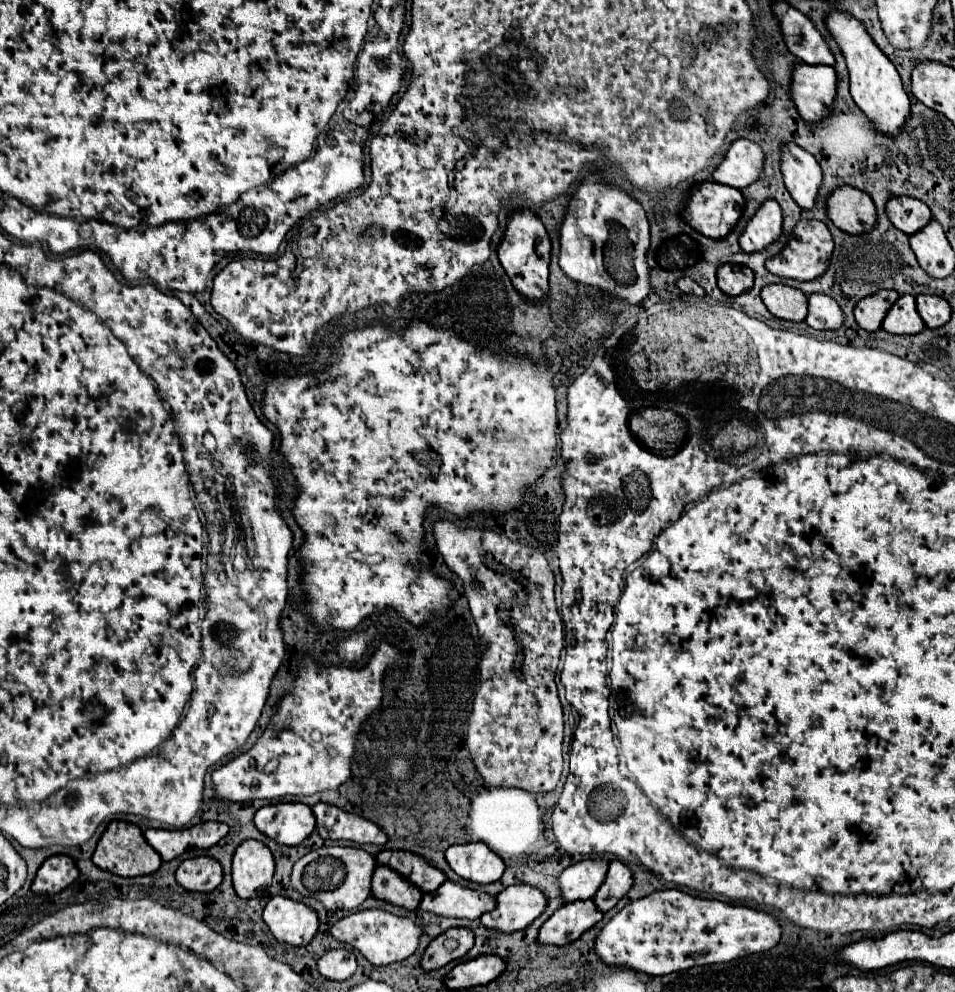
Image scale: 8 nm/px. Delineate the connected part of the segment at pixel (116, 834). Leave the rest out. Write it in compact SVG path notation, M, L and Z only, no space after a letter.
M113 820L107 830L103 832L97 848L95 848L95 854L93 854L93 862L101 868L101 870L107 870L107 872L113 872L113 874L119 874L119 876L145 876L145 874L153 874L155 870L159 870L161 866L161 856L145 842L143 838L143 832L135 826L135 824L129 824L129 822L123 822L123 820Z

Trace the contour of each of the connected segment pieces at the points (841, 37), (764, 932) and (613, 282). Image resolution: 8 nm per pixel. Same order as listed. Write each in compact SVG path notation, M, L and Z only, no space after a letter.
M831 12L827 18L827 28L837 40L839 48L843 50L843 56L847 60L849 76L851 76L851 96L855 104L863 110L863 114L869 118L871 126L889 136L895 138L901 132L901 126L905 126L909 114L911 114L911 102L907 92L903 90L903 82L891 64L891 60L875 46L875 42L865 32L863 24L855 20L853 16L845 12Z
M661 890L629 902L617 912L597 934L595 954L607 966L665 976L701 964L729 962L745 954L767 952L779 938L781 926L765 912L691 896L681 890Z
M587 176L569 202L561 226L561 270L575 282L639 306L651 294L647 250L649 224L641 204L623 190L601 184L597 176Z

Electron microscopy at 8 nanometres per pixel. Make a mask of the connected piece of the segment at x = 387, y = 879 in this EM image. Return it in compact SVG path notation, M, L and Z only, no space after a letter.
M377 866L373 874L371 894L377 900L391 902L395 906L401 906L405 910L417 910L423 892L409 884L405 878L401 878L397 872L393 872L387 866Z

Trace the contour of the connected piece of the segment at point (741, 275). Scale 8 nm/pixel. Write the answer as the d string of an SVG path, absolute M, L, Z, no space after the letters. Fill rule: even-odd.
M723 264L717 270L717 282L723 294L739 296L745 290L753 288L753 272L747 266L735 266L735 264Z

